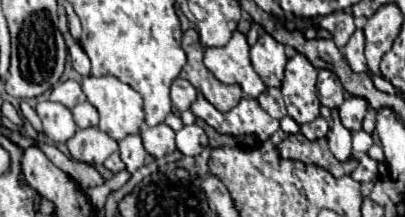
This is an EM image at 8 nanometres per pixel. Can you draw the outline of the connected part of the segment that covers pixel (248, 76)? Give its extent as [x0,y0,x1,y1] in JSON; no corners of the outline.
[205,31,265,97]

